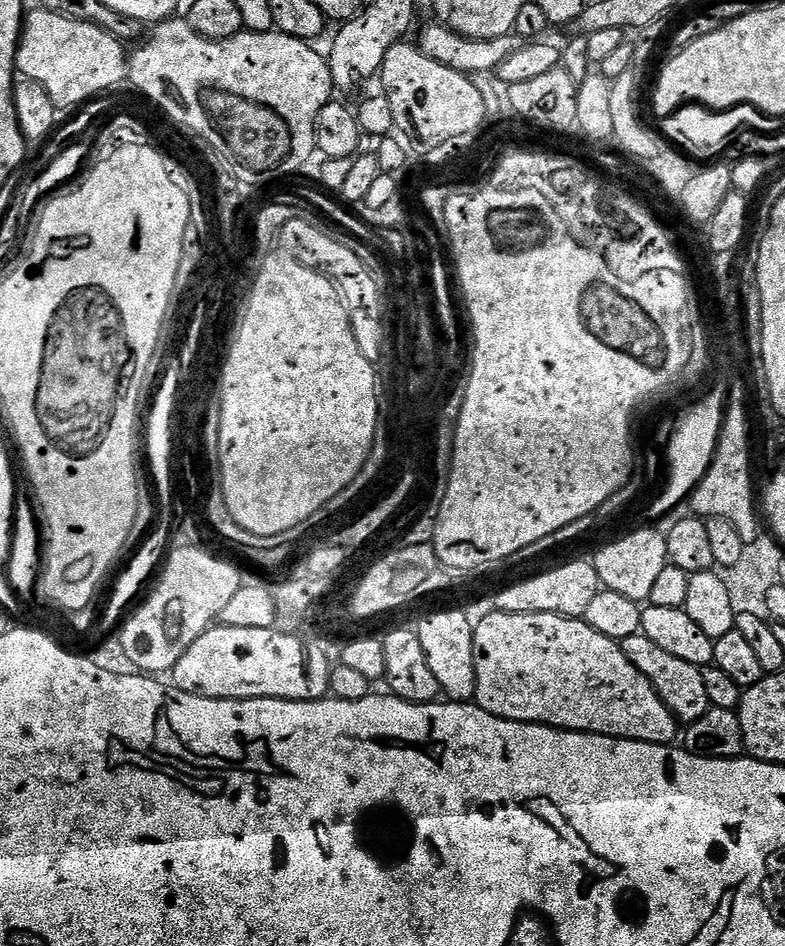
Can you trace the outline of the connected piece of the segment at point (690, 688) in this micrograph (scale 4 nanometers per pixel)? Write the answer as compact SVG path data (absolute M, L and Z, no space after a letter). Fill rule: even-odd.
M643 634L619 641L619 646L626 654L626 658L650 682L650 686L654 686L662 702L681 725L687 726L698 722L698 718L702 718L702 714L706 714L712 707L710 694L706 694L706 682L702 682L701 665L682 662L682 658L662 650L662 646L650 642L650 638Z

